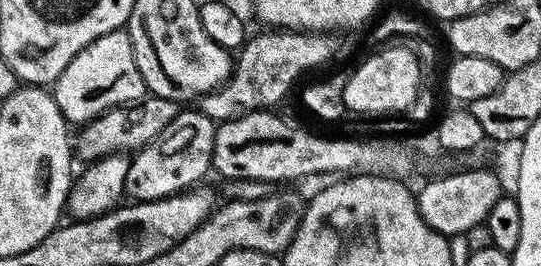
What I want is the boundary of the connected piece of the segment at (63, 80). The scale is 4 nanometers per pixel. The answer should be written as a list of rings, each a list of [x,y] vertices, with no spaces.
[[[127,30],[111,31],[98,37],[86,49],[82,49],[66,65],[54,84],[54,98],[58,109],[69,124],[87,124],[113,107],[135,104],[146,95],[144,78],[134,61],[132,42]]]

